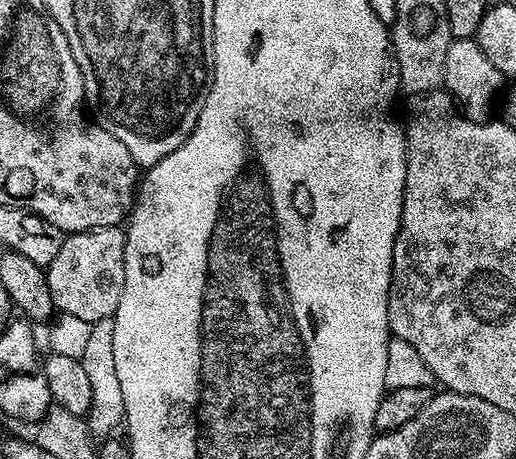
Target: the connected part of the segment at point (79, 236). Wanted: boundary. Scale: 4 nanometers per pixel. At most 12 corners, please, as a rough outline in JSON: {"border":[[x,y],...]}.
{"border":[[118,225],[64,236],[45,269],[56,310],[114,318],[125,287]]}

